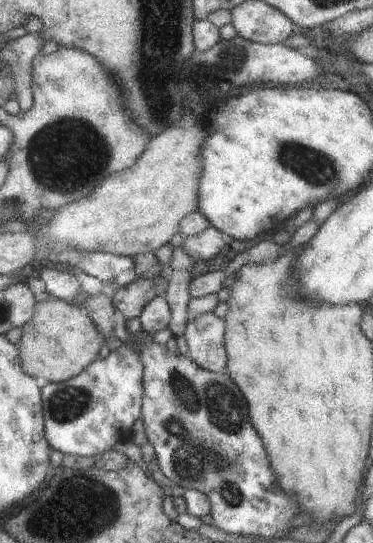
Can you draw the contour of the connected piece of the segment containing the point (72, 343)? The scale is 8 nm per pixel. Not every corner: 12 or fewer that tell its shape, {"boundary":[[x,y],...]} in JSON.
{"boundary":[[36,304],[17,343],[22,370],[66,382],[106,338],[84,306]]}

